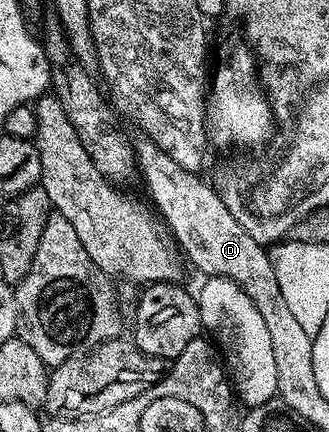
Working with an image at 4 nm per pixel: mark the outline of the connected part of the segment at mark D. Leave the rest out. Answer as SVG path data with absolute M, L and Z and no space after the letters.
M149 142L142 144L137 149L137 160L142 178L144 176L155 204L164 213L165 219L163 218L163 221L165 225L168 224L172 228L180 241L188 246L192 245L192 258L196 261L197 266L204 271L205 275L224 276L237 283L258 308L258 312L260 312L270 334L276 334L276 330L272 330L272 326L284 326L284 322L297 322L296 326L299 326L298 318L294 316L294 312L290 311L290 306L286 303L286 298L282 288L280 288L271 253L265 245L256 242L244 226L234 218L219 191L212 186L209 188L202 180L203 177L186 177L186 172L182 166L175 163L156 145Z

